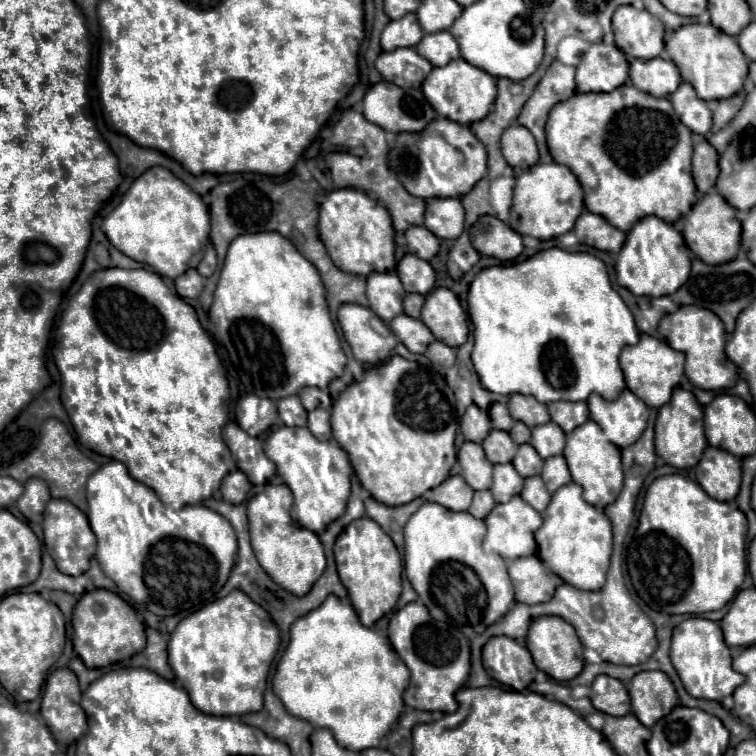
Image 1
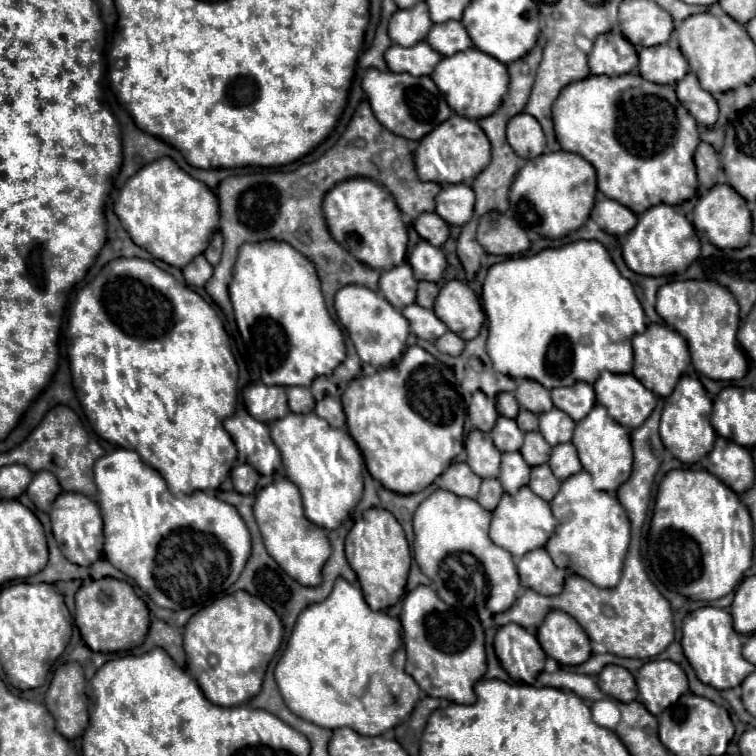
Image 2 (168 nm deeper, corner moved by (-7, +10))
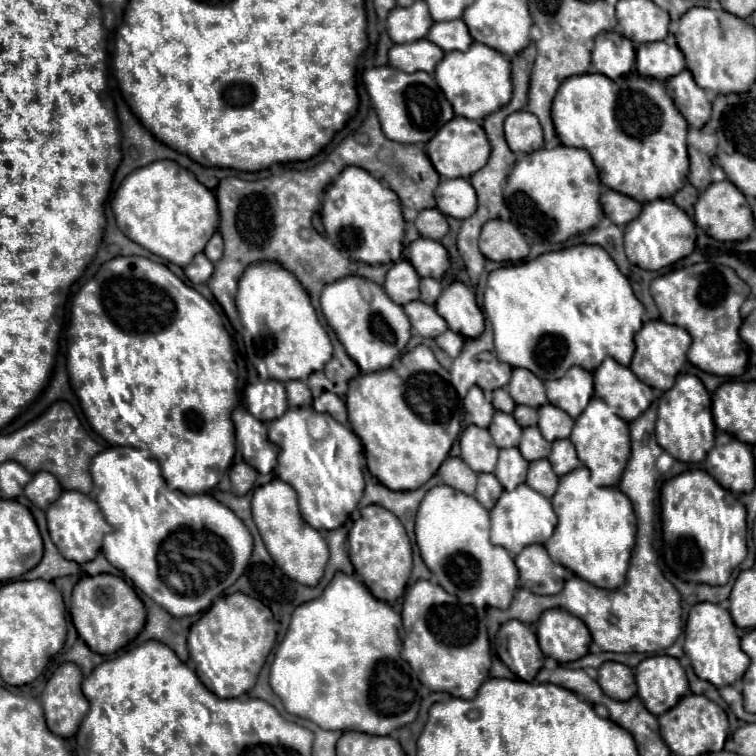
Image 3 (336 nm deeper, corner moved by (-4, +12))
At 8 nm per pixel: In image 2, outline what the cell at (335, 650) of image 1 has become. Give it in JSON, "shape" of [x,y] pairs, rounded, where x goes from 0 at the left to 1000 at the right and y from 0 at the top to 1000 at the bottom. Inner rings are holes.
{"shape":[[[447,765],[442,770],[442,780],[429,796],[410,799],[394,815],[378,860],[365,878],[362,894],[378,934],[392,947],[437,966],[460,960],[476,974],[503,974],[521,963],[542,947],[556,923],[556,910],[548,897],[534,889],[534,849],[529,833],[532,828],[526,817],[487,804],[474,772]]]}

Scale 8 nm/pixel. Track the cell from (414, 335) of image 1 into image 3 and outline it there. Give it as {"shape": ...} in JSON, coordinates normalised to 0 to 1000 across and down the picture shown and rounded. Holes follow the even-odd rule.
{"shape":[[[546,397],[533,405],[536,415],[544,423],[544,434],[552,444],[560,447],[578,447],[583,439],[591,437],[589,423],[578,415],[578,410],[567,402],[557,402],[557,397]]]}

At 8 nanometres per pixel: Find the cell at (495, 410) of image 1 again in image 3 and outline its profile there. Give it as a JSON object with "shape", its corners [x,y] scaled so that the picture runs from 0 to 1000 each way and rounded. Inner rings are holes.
{"shape":[[[657,513],[652,519],[652,537],[655,537],[655,542],[663,542],[663,545],[679,545],[681,532],[668,513]]]}

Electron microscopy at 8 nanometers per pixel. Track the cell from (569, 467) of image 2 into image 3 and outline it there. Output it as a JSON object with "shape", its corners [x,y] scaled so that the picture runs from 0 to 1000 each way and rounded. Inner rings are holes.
{"shape":[[[734,582],[731,595],[726,601],[726,611],[729,611],[731,622],[737,624],[737,630],[745,630],[769,616],[755,582]]]}

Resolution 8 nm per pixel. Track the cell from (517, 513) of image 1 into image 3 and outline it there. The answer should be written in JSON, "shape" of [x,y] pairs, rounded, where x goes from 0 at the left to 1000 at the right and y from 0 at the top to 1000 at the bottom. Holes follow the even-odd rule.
{"shape":[[[687,640],[676,651],[665,651],[657,661],[655,672],[649,675],[649,717],[657,722],[665,722],[676,733],[689,730],[689,725],[700,720],[718,720],[729,712],[731,701],[737,696],[737,683],[731,677],[731,669],[726,659],[716,656],[697,640]]]}

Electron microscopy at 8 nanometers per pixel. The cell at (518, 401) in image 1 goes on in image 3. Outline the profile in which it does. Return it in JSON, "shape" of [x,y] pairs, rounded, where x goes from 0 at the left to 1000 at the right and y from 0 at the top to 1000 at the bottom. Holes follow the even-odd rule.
{"shape":[[[679,487],[671,519],[679,524],[681,534],[697,534],[705,540],[724,534],[718,505],[705,497],[705,492],[700,492],[697,487]]]}

